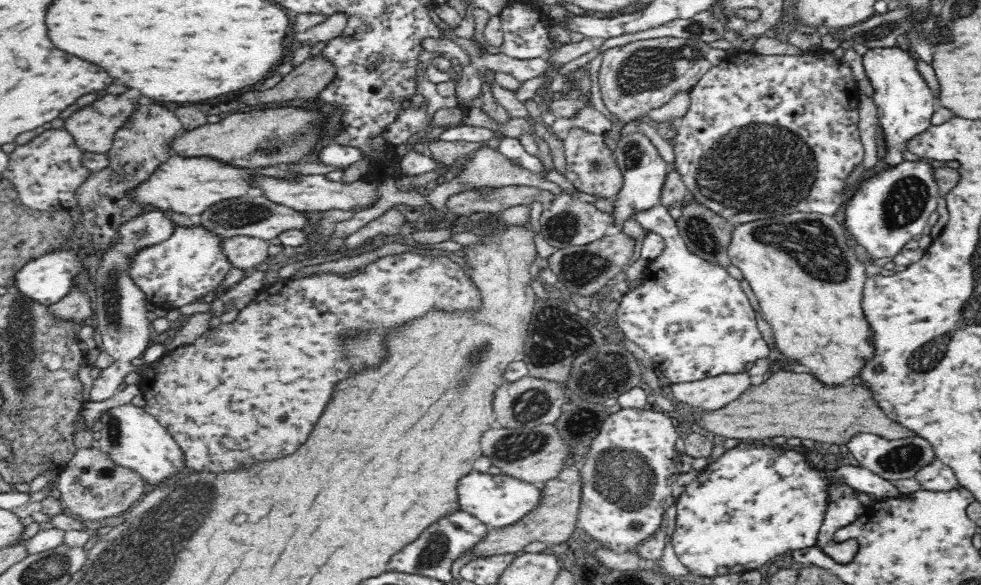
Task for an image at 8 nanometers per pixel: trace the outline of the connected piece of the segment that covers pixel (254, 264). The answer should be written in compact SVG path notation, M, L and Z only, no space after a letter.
M246 235L232 236L225 240L225 253L234 262L236 269L248 273L268 261L270 243Z

